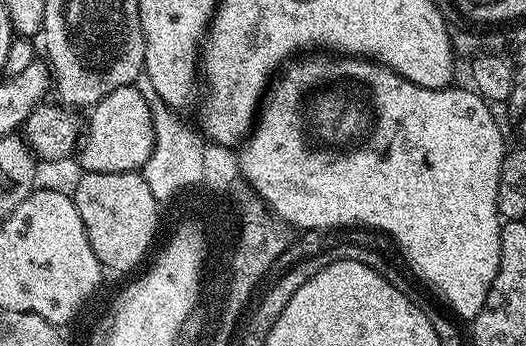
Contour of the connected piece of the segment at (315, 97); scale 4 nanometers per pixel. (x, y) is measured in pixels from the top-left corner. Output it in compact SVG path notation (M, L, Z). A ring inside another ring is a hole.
M309 53L304 57L294 58L284 71L285 76L278 83L276 80L272 84L259 108L262 116L269 115L269 123L264 117L258 118L251 134L239 147L239 162L249 170L249 176L257 182L257 188L266 194L265 199L271 196L273 202L279 205L282 215L291 217L297 223L306 223L309 228L378 227L379 230L386 231L397 242L398 249L405 254L414 273L422 275L453 306L452 314L462 315L465 321L474 319L479 309L483 309L483 301L487 301L487 293L499 269L499 237L503 220L497 213L497 194L499 169L503 169L507 144L505 135L493 116L494 108L476 90L464 91L458 85L443 87L440 91L427 89L396 75L390 67L385 67L382 63L360 57Z

